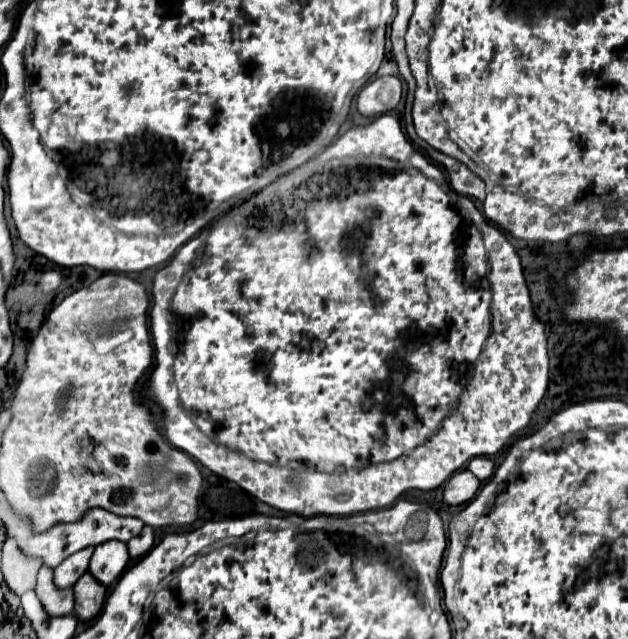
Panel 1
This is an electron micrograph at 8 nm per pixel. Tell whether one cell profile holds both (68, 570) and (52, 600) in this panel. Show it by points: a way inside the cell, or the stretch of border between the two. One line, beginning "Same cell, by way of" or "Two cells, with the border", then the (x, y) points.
Two cells, with the border (54, 568), (53, 581), (55, 582), (55, 585), (57, 587), (60, 587), (61, 589), (66, 589), (67, 587), (73, 588)

